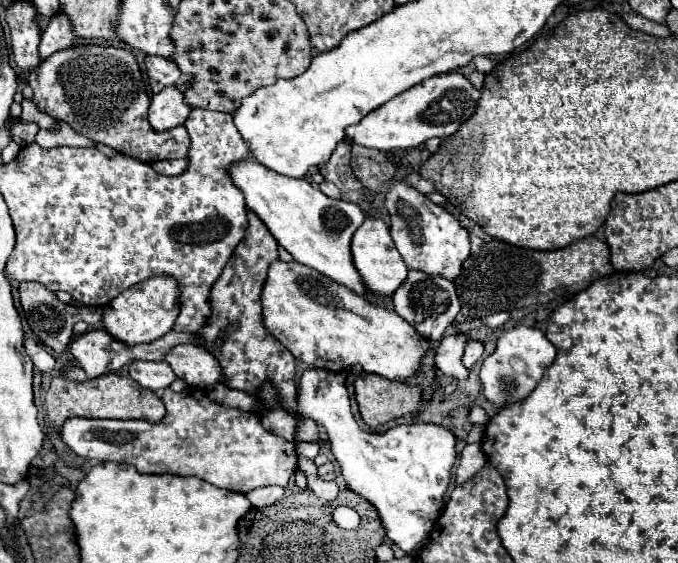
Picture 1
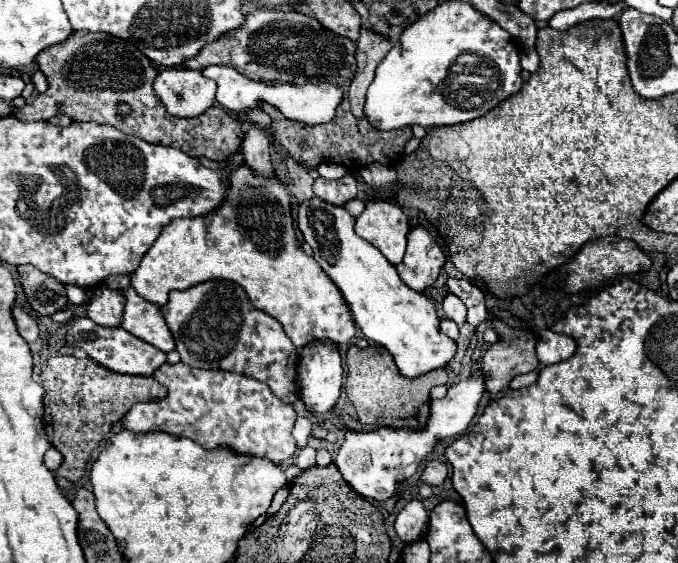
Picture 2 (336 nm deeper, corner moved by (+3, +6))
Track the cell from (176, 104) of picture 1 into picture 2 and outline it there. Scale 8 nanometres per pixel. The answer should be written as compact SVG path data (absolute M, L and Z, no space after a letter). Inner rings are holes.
M166 68L156 76L154 90L156 90L156 96L162 100L162 104L166 106L166 110L172 116L180 116L180 118L200 116L202 112L206 112L216 104L216 82L204 78L200 70Z

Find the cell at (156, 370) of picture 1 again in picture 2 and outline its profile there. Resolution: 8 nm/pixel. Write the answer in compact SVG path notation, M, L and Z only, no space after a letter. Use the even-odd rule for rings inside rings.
M76 316L68 322L68 330L64 336L66 344L70 348L82 348L94 362L102 364L108 370L120 372L120 374L138 374L138 376L152 376L152 372L166 362L166 354L154 348L152 344L132 336L130 332L124 332L124 328L108 328L108 326L98 326L86 316Z

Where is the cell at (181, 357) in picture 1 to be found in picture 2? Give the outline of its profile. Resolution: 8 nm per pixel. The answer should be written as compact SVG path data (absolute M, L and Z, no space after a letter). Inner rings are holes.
M131 286L121 289L121 292L126 296L126 304L120 326L140 340L154 344L162 352L174 350L174 340L168 326L164 324L160 308L138 296Z

